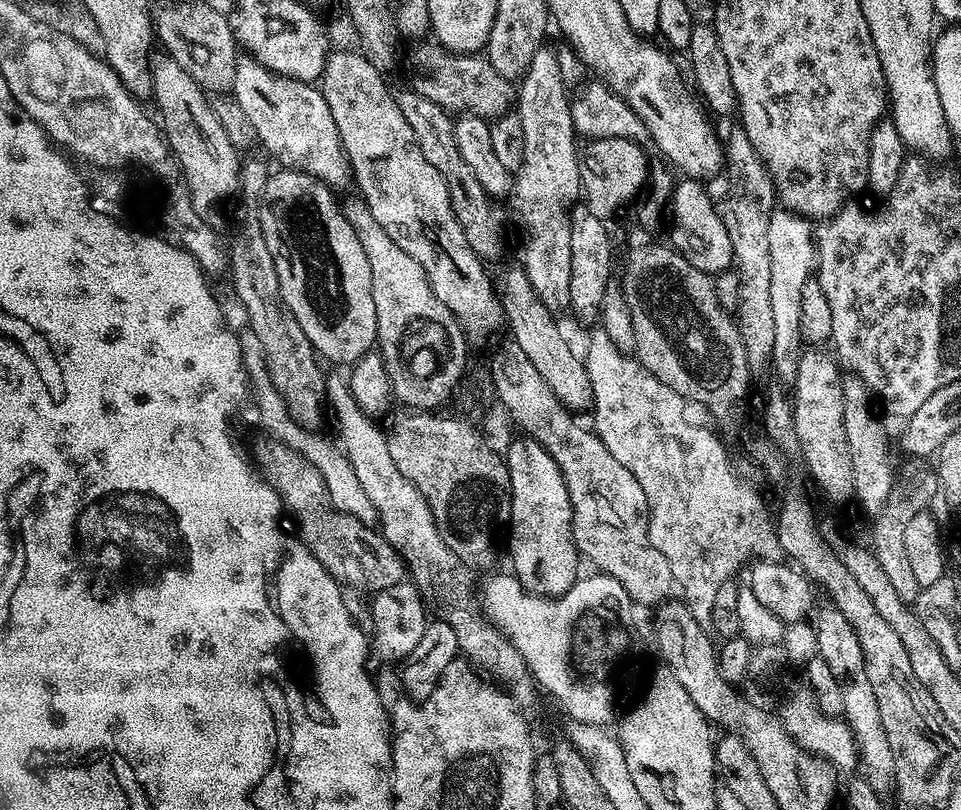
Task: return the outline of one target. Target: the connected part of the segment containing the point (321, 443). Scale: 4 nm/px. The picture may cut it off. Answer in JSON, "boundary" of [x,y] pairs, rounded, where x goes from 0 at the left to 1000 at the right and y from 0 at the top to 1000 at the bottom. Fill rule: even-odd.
{"boundary":[[[275,462],[266,474],[266,501],[271,506],[271,519],[280,528],[282,537],[300,549],[307,558],[313,558],[316,564],[327,574],[335,585],[335,590],[341,601],[341,615],[349,626],[355,630],[369,628],[370,612],[376,611],[373,590],[369,588],[369,580],[359,559],[349,548],[344,548],[337,538],[332,538],[329,531],[322,531],[317,525],[310,522],[304,511],[294,489],[286,477],[283,475],[283,465]]]}

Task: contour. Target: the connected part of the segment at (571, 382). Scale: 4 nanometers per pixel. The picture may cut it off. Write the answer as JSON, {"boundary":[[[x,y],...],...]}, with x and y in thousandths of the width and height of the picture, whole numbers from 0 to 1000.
{"boundary":[[[537,328],[534,336],[524,341],[524,353],[518,360],[524,377],[524,393],[527,405],[530,405],[532,419],[538,420],[543,427],[552,446],[556,449],[560,460],[564,462],[565,470],[575,483],[588,504],[602,511],[607,504],[610,506],[617,502],[616,473],[608,451],[608,440],[595,431],[593,421],[587,416],[585,406],[579,401],[574,385],[569,374],[563,370],[552,343],[545,332]]]}

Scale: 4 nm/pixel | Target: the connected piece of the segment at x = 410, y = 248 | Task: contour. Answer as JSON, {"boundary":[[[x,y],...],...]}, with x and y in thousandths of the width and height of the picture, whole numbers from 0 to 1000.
{"boundary":[[[374,62],[342,63],[331,99],[333,115],[339,121],[339,131],[343,131],[348,156],[352,158],[358,188],[362,191],[368,227],[369,222],[371,227],[369,231],[379,243],[393,279],[398,279],[398,284],[402,284],[402,289],[406,289],[406,294],[410,294],[410,299],[414,299],[414,304],[418,304],[436,326],[445,326],[446,320],[458,326],[458,321],[463,321],[470,311],[491,312],[491,306],[485,299],[485,289],[481,289],[481,279],[475,272],[460,215],[447,205],[433,174],[427,151],[418,146],[410,114],[400,105],[400,99],[398,90]]]}

